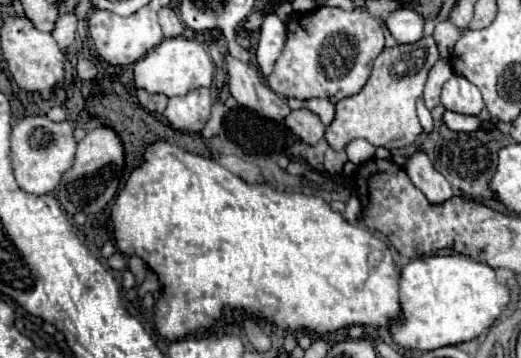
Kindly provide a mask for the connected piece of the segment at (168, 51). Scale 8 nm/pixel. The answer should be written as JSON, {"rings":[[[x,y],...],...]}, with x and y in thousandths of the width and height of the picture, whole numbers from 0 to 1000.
{"rings":[[[351,98],[332,109],[313,109],[278,165],[259,176],[259,237],[274,243],[286,260],[317,260],[321,271],[359,265],[378,243],[405,243],[413,221],[413,176],[390,120],[355,109]]]}

